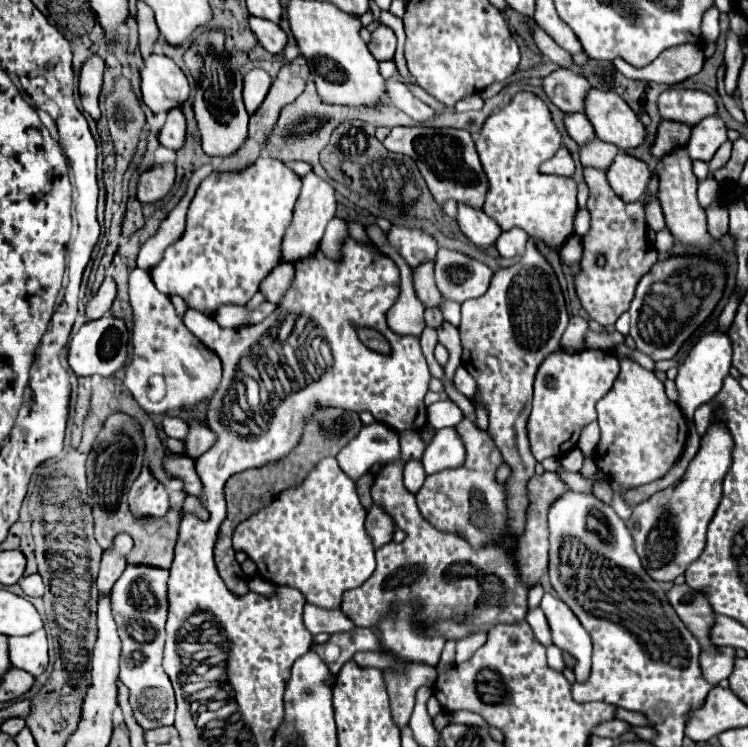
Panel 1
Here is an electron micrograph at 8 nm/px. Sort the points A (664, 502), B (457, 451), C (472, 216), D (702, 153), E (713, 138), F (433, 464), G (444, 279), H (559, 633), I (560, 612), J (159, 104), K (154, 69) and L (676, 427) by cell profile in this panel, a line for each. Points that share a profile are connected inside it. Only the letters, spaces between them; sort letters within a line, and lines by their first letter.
A
B F
C
D E
G
H I
J K
L

